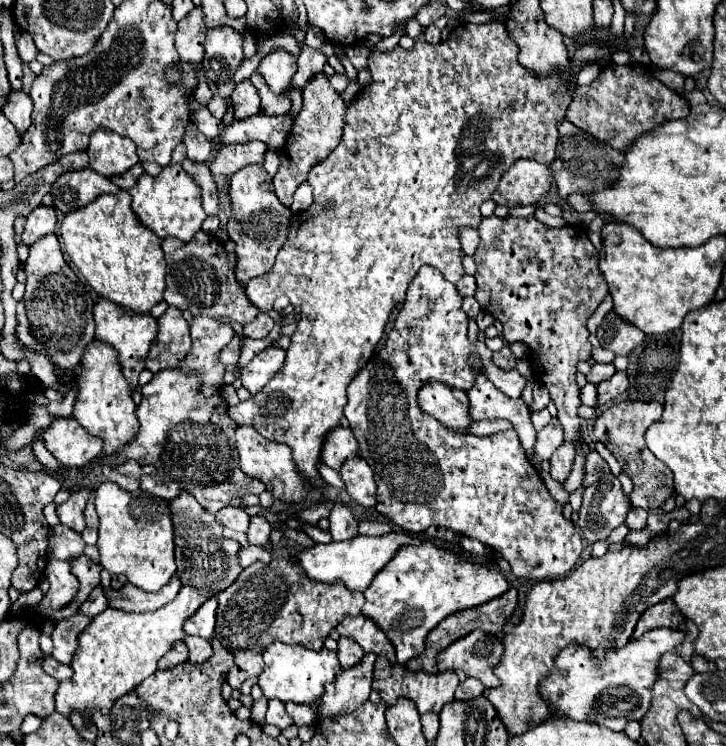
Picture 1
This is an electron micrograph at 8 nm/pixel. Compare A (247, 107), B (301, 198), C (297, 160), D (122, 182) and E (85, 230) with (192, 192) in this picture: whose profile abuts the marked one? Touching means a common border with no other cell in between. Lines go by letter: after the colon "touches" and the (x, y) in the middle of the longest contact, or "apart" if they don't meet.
A: apart
B: apart
C: apart
D: touches (136, 181)
E: touches (139, 218)

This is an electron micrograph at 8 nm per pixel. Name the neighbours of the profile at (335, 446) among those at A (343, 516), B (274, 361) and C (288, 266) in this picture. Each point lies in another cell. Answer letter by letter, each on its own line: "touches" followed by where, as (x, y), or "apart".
A: apart
B: apart
C: touches (323, 441)

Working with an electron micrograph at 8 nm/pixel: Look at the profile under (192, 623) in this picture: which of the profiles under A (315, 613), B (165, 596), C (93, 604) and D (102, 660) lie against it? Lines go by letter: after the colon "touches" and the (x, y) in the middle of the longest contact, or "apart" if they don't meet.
A: touches (215, 617)
B: apart
C: apart
D: touches (195, 612)

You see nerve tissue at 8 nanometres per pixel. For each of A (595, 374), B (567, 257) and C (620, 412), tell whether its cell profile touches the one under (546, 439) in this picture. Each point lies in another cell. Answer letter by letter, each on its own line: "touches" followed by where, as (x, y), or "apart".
A: apart
B: touches (561, 427)
C: apart

